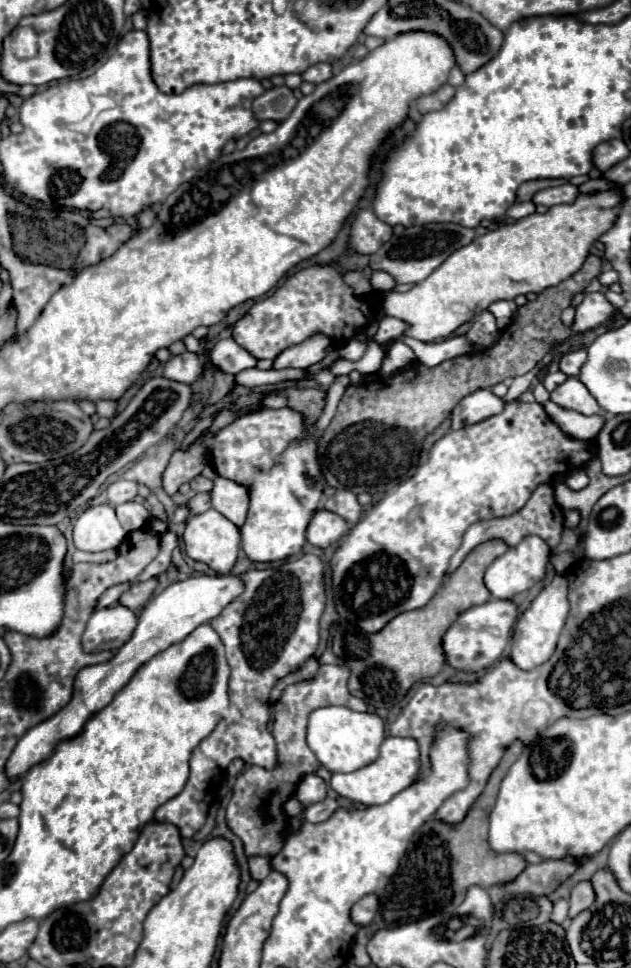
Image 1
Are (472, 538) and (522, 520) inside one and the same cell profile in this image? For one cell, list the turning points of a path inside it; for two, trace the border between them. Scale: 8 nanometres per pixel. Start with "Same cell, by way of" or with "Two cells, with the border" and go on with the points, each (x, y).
Same cell, by way of (497, 528)

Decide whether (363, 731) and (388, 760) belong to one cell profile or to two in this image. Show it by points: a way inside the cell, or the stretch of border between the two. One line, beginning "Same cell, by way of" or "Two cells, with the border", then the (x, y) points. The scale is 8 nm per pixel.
Two cells, with the border (332, 773), (354, 772), (354, 770), (359, 770), (377, 760), (380, 746), (388, 734)

